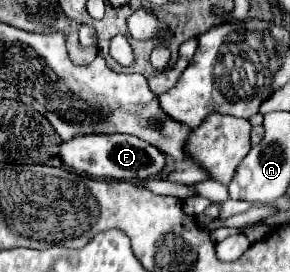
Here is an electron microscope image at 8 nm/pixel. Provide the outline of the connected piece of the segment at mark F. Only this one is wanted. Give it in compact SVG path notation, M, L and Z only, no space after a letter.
M81 135L61 145L59 157L91 177L97 179L127 179L127 181L145 181L163 173L167 157L147 141L133 135Z

